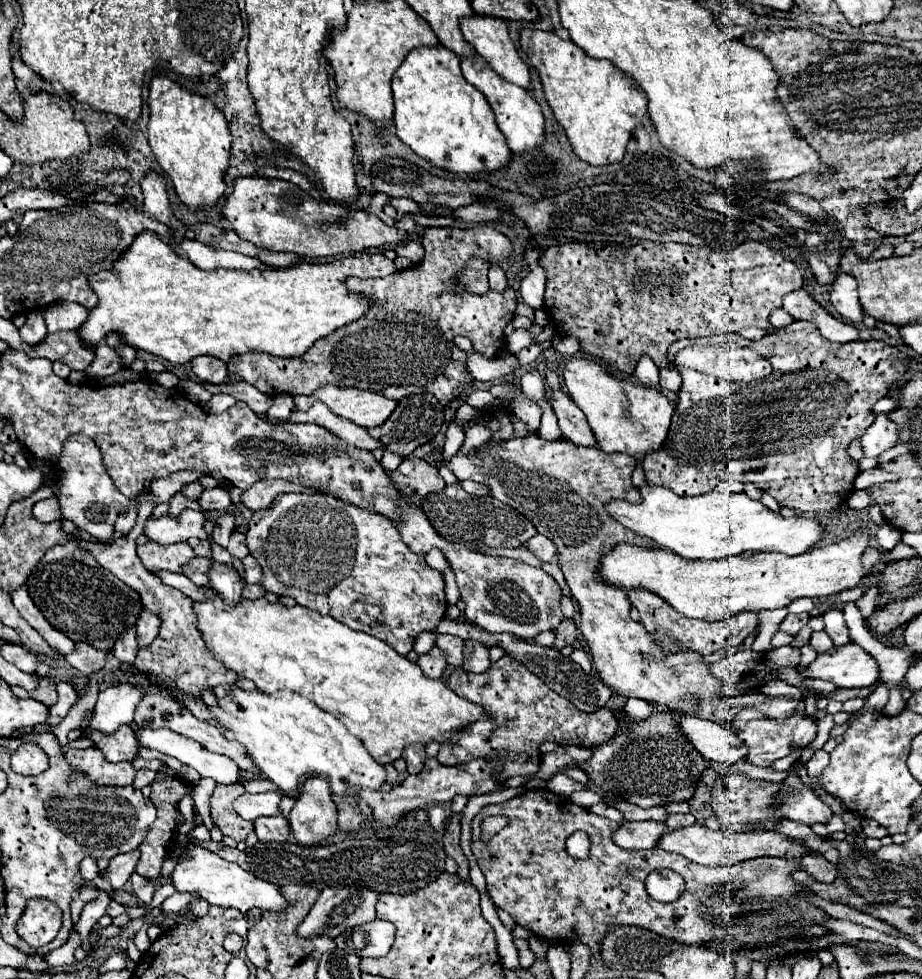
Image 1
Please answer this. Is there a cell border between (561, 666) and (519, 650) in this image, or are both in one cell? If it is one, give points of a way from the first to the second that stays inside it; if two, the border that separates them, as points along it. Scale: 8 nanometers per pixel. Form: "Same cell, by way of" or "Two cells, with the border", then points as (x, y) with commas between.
Same cell, by way of (538, 650)

